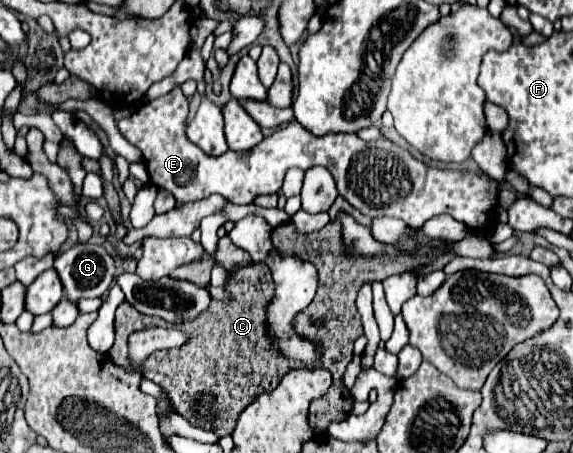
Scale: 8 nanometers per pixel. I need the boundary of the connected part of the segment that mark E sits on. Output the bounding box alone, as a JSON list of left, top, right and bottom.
[117,89,498,233]

